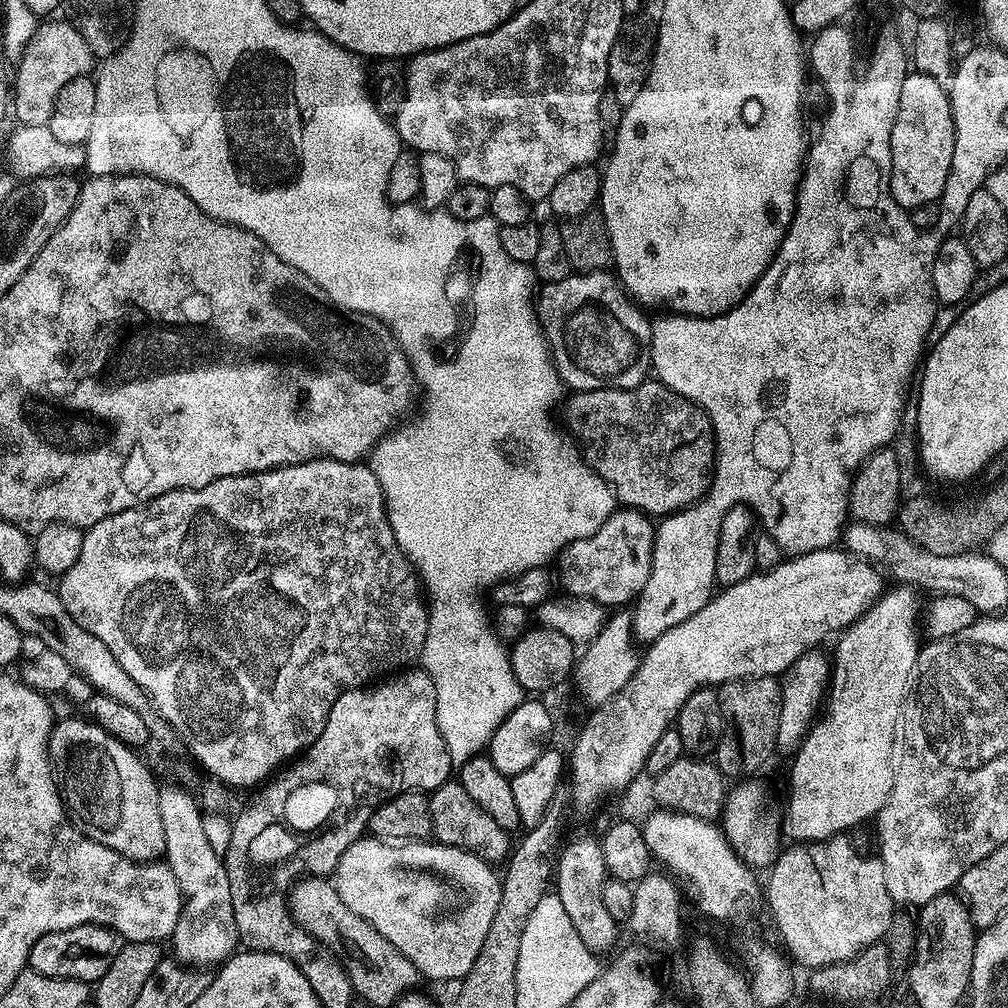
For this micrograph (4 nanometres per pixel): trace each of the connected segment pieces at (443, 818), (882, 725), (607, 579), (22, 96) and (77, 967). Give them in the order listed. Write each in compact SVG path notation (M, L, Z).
M449 782L441 788L436 788L428 796L430 806L430 822L432 823L432 836L439 843L446 846L454 846L474 854L478 858L489 862L503 861L510 852L510 834L466 794L466 790L458 782Z
M896 586L896 589L885 591L872 609L853 622L850 627L839 637L836 644L836 660L830 664L830 687L826 692L826 712L828 716L821 715L808 729L807 736L796 749L792 760L792 777L788 780L788 813L782 816L782 828L785 833L788 832L796 842L811 842L813 840L830 840L833 836L847 833L849 830L871 821L876 813L882 810L882 806L888 801L888 795L892 789L892 757L890 755L890 745L894 742L894 730L896 729L896 720L900 716L900 705L904 702L904 697L910 687L912 679L912 667L916 661L918 643L916 644L916 634L914 632L914 608L916 600L912 597L913 589L908 586Z
M627 506L621 507L619 510L612 512L610 518L606 518L606 522L602 522L602 526L594 534L590 534L590 538L582 538L576 540L573 544L569 544L558 557L558 565L560 564L560 580L558 576L558 584L560 584L568 596L585 596L594 602L598 602L601 606L609 606L608 604L618 604L614 606L628 606L635 601L636 597L640 595L641 590L646 586L646 578L650 578L650 566L652 565L652 551L654 550L654 538L656 537L656 529L653 521L649 519L645 513L636 511L635 508Z
M64 18L51 20L44 22L49 24L41 23L37 27L15 65L16 72L14 68L14 95L10 100L10 108L14 116L16 112L17 121L26 126L47 125L58 92L71 79L85 75L94 64L92 51L76 27Z
M83 924L70 930L58 930L38 938L28 955L28 967L38 974L46 974L63 980L95 982L110 970L110 962L118 958L122 938L103 924Z

